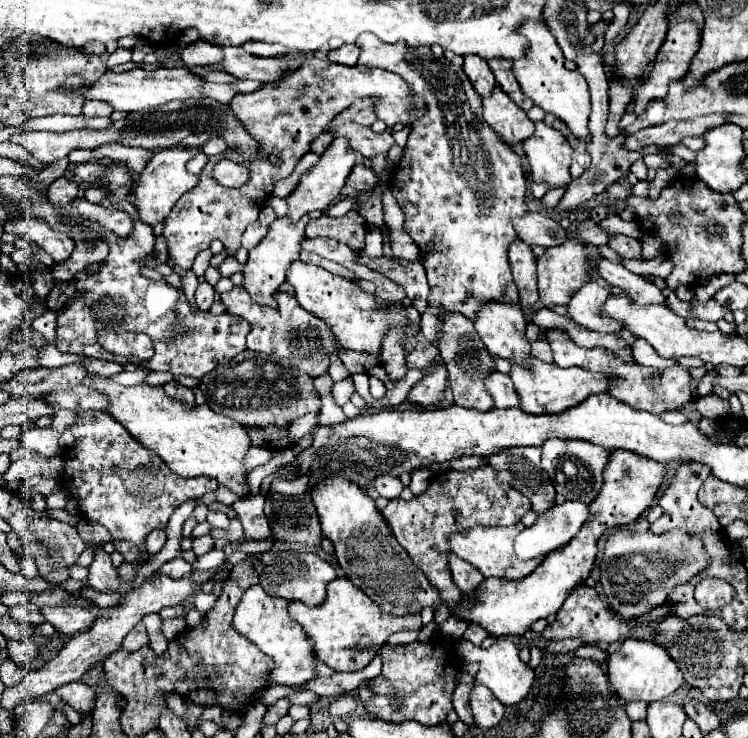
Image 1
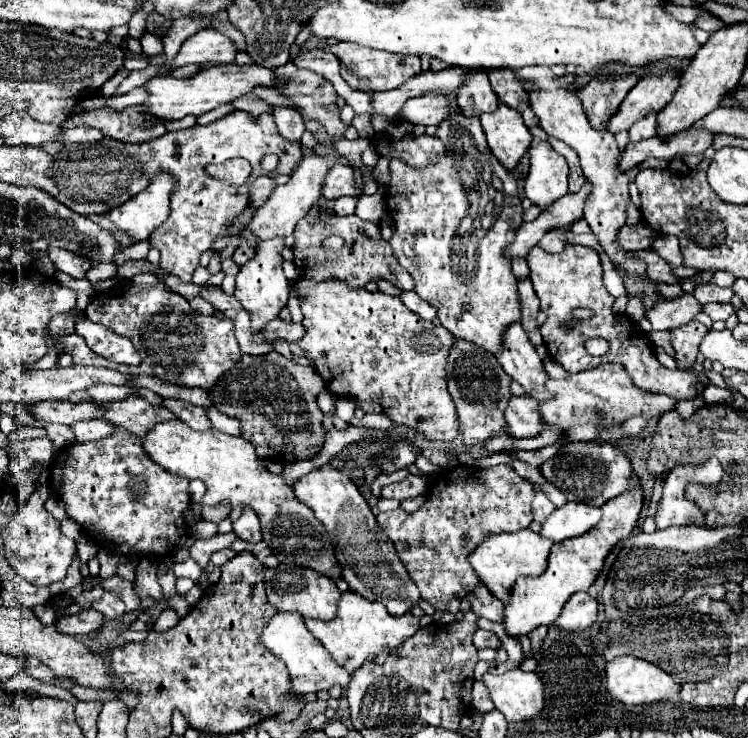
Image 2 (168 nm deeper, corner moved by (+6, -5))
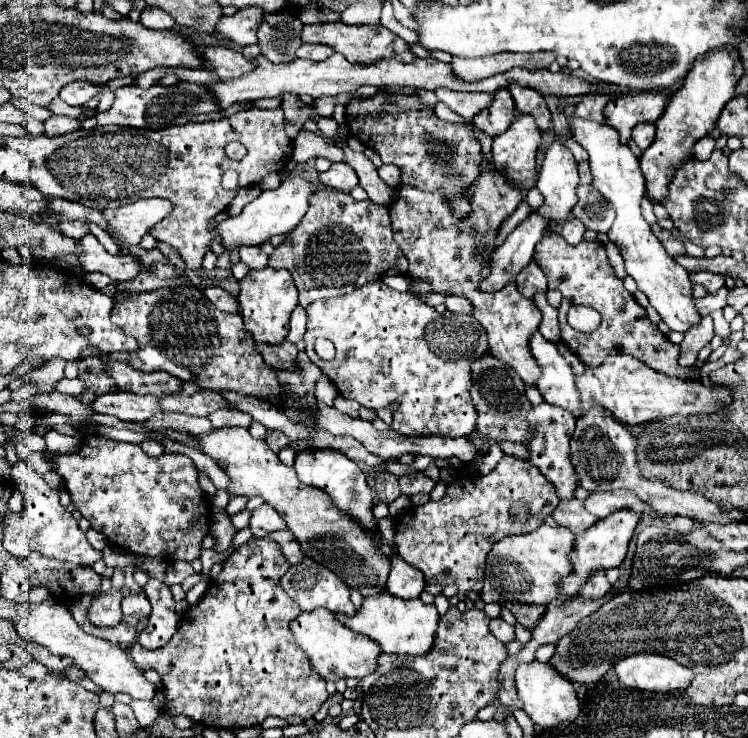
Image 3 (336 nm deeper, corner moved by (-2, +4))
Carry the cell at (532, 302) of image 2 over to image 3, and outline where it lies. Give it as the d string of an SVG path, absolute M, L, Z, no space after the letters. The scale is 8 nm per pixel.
M538 293L538 295L534 297L534 303L536 303L536 307L538 307L540 313L542 313L540 333L544 335L544 339L548 339L548 341L552 341L552 343L560 343L562 337L560 337L560 325L558 325L558 311L548 305L546 293Z

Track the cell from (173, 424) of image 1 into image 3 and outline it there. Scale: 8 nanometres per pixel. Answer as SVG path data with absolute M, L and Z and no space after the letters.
M224 427L198 437L198 443L212 459L226 461L226 475L230 477L228 493L262 497L286 521L288 529L296 535L306 557L322 563L334 571L350 589L362 589L364 597L386 593L390 573L390 559L380 551L380 531L368 531L352 515L340 511L330 495L318 487L302 485L292 467L286 467L266 441L254 439L244 427Z

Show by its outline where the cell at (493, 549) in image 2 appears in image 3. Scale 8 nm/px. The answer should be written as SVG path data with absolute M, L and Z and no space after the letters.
M542 525L532 533L526 535L512 535L512 537L504 537L502 541L492 545L492 551L488 553L486 559L486 581L484 581L484 589L480 593L480 597L484 599L484 603L506 603L506 601L514 601L514 603L550 603L558 597L558 583L562 577L568 577L574 567L570 563L570 551L576 545L576 535L570 529L564 527L550 527L550 525Z

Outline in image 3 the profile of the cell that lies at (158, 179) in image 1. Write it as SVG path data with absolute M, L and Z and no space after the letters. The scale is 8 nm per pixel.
M140 199L118 209L106 209L102 211L102 215L116 245L130 249L138 245L142 235L148 233L148 229L158 221L162 221L162 217L170 213L170 209L172 205L166 199Z

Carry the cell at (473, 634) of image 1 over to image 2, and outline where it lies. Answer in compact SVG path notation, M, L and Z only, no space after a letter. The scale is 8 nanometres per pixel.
M476 630L474 632L474 646L478 648L478 650L482 650L482 648L500 648L500 640L498 640L498 636L494 634L494 632L488 632L488 630Z

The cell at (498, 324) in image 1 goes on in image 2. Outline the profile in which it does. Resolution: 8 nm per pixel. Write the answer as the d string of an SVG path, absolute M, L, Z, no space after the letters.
M514 322L504 330L502 346L494 356L498 364L502 364L504 372L524 386L526 394L542 394L542 398L546 398L546 372L542 360L520 322Z

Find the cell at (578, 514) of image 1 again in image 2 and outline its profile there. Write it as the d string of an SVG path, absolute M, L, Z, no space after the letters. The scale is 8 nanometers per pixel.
M568 502L556 508L540 528L540 536L552 542L562 542L566 538L580 536L588 532L600 520L600 508L586 506L580 502Z

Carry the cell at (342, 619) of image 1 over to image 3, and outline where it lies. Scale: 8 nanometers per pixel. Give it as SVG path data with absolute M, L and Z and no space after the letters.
M390 593L366 597L362 609L352 615L338 615L338 619L356 633L364 633L382 645L384 653L404 653L404 655L426 655L434 647L434 635L440 615L434 605L424 605L420 599L400 599Z

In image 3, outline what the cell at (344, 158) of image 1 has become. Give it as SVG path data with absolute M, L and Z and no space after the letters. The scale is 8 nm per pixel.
M288 177L278 189L262 191L262 195L250 201L240 215L228 217L218 225L220 245L228 251L240 247L256 247L270 241L270 237L274 235L290 233L290 229L294 229L298 221L306 215L310 193L312 193L312 185L302 177Z

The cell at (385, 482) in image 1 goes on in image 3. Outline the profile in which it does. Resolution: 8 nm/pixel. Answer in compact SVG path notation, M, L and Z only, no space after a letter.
M406 473L400 477L400 493L406 497L418 495L418 493L430 493L434 489L434 481L430 477L426 477L424 473Z

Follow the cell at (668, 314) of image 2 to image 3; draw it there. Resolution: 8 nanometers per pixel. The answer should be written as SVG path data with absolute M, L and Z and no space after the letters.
M722 287L716 293L710 293L710 295L702 297L702 299L696 299L696 307L698 307L700 315L706 317L706 315L710 315L716 309L724 309L726 307L726 295L728 293L730 293L730 289L728 287Z

